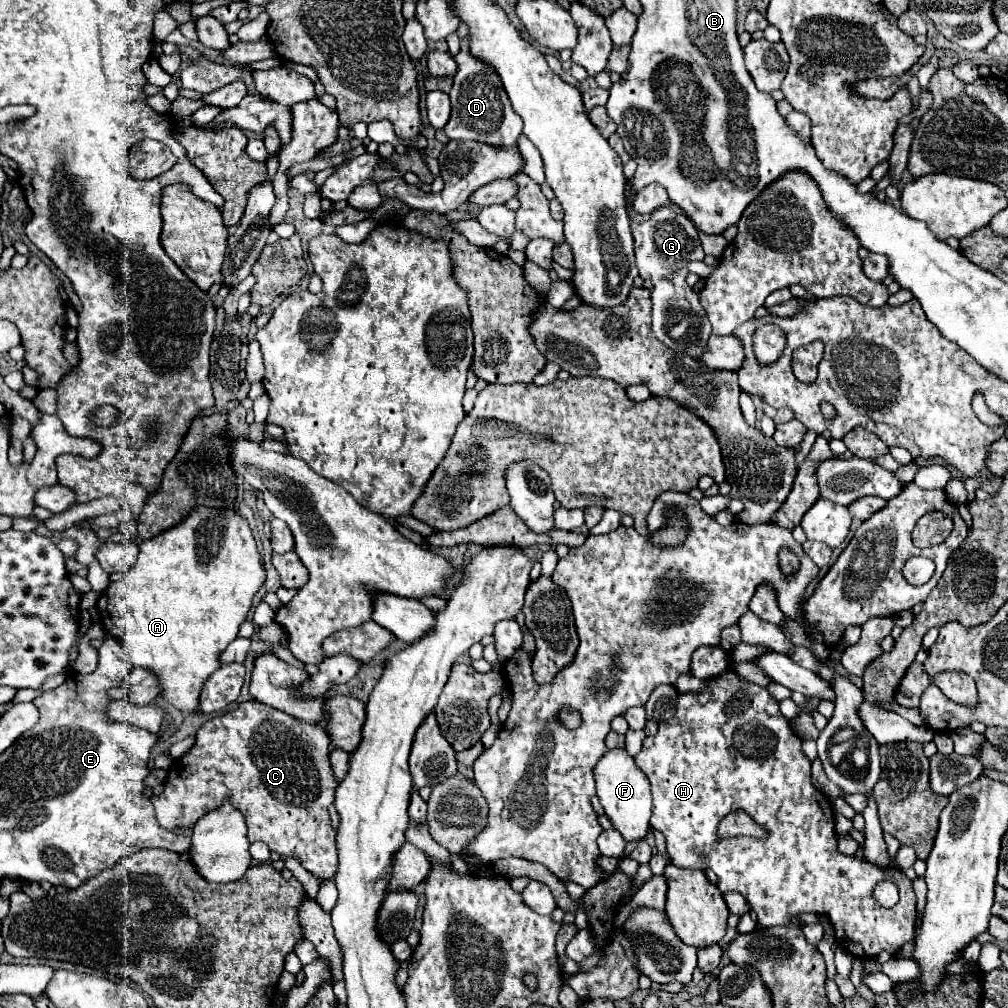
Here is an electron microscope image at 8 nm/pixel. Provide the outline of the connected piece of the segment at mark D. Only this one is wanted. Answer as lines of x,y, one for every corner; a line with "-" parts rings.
461,38
461,52
455,56
457,62
457,74
453,90
449,92
451,98
451,118
445,124
445,134
449,140
475,140
489,146
507,146
515,148
517,138
523,130
523,120
513,112
507,92
503,92
503,84
499,84
499,76
495,72
487,70
487,66
479,64
469,52
467,52
467,40

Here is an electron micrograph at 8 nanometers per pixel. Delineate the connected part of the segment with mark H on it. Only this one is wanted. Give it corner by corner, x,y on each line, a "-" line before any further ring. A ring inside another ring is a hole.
725,670
721,676
717,676
715,680
709,682
709,686
703,692
697,694
679,694
679,702
677,702
677,712
671,720
661,722
659,724
659,732
655,736
645,736
643,740
643,750
635,756
637,766
647,774
649,782
651,782
651,790
653,790
653,816
651,816
651,828
663,832
665,840
667,840
667,852
671,856
671,864
685,868
685,870
713,870
719,878
717,888
721,890
721,894
727,892
739,892
747,898
751,910
757,914
757,926
761,928
773,928
773,926
797,926
803,928
801,922
801,914
819,914
819,916
827,916
829,922
833,924
835,930
835,938
837,944
841,948
847,948
847,952
851,952
857,958
869,958
869,956
877,956
883,950
891,950
895,952
899,946
903,946
907,940
913,938
913,930
915,930
915,920
917,920
917,910
915,910
915,892
913,892
913,882
899,870
899,868
879,868
869,864
865,858
859,856
843,856
837,850
837,836
835,836
835,816
833,816
833,808
827,796
823,796
823,792
819,792
813,782
811,782
811,760
805,756
805,752
801,750
801,738
791,730
789,720
779,712
779,702
773,700
769,696
769,692
761,686
755,684
747,684
741,682
739,678
735,678
733,670
-
735,808
743,808
747,810
759,824
765,824
765,828
769,830
769,838
765,840
757,840
751,836
733,836
733,838
719,838
717,836
717,826
719,822
733,812
-
881,880
891,880
893,884
897,884
899,888
899,902
893,908
883,908
875,902
873,898
873,886

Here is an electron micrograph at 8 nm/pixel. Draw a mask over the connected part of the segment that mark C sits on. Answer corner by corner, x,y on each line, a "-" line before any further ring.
247,700
229,714
205,722
197,732
193,748
181,758
173,760
163,794
151,796
157,822
167,832
175,832
179,828
191,830
201,816
229,800
245,814
249,842
261,840
271,848
271,852
277,852
283,858
297,856
303,868
307,868
317,878
331,878
337,872
337,832
329,824
327,808
335,800
337,780
329,764
329,742
331,740
323,728
307,726
263,702

